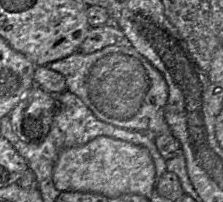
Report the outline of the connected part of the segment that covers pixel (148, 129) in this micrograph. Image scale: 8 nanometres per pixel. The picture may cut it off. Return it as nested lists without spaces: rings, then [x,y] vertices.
[[[127,37],[120,43],[106,46],[96,52],[84,54],[78,51],[46,66],[64,76],[67,90],[78,96],[99,120],[152,136],[170,132],[164,118],[164,108],[168,101],[167,83],[162,74],[131,46]]]

